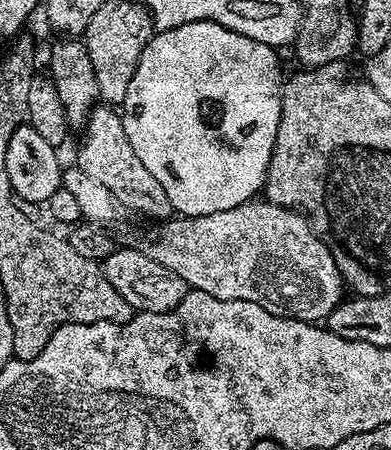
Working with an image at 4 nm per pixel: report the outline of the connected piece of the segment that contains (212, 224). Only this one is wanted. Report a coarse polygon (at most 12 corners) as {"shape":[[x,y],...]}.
{"shape":[[297,209],[171,217],[129,249],[187,287],[318,324],[335,251]]}

